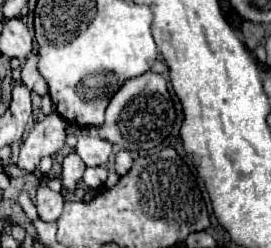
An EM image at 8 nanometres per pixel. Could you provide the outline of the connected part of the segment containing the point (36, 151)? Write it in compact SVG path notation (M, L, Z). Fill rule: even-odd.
M52 110L48 116L38 120L20 148L18 166L22 170L34 172L38 168L40 158L56 154L64 146L66 124L68 122L56 110Z

